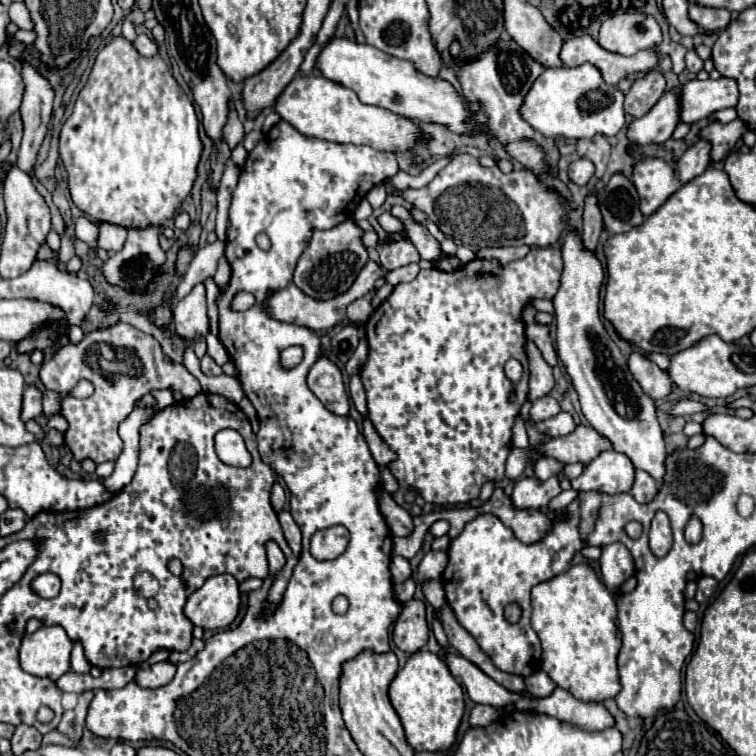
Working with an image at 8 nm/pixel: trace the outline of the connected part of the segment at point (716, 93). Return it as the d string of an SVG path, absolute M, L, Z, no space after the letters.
M721 77L719 81L687 81L681 85L679 95L679 119L683 123L695 123L705 119L709 113L735 107L739 101L737 83L733 79Z

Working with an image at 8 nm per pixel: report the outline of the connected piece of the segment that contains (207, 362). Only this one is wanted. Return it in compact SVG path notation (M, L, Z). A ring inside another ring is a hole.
M206 353L200 360L201 370L208 376L218 376L223 373L222 368Z

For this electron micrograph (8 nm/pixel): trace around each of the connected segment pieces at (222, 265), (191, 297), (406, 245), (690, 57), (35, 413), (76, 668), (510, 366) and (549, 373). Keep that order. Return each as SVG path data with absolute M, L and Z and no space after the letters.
M225 257L219 261L219 267L217 267L217 273L215 273L213 279L215 279L215 283L219 287L223 287L223 285L229 283L229 279L231 279L231 267L229 267L229 263L227 263Z
M203 283L195 285L185 299L173 303L173 319L175 319L175 331L181 339L195 339L209 333Z
M391 241L381 247L381 265L387 271L409 265L413 261L419 261L419 253L409 241Z
M691 49L691 51L687 53L685 61L687 61L687 71L689 71L689 73L695 73L695 75L697 75L697 73L703 69L703 61L697 57L695 49Z
M27 387L23 393L21 421L27 423L31 419L37 419L39 415L41 415L41 391L37 387Z
M73 653L71 655L71 671L73 673L87 673L91 669L91 665L87 663L83 653Z
M510 359L504 365L505 375L511 379L512 382L516 383L520 380L523 374L522 365L516 359Z
M527 341L527 355L529 355L529 365L531 365L527 399L533 403L539 397L545 397L553 389L553 369L541 357L541 351L535 347L533 341Z

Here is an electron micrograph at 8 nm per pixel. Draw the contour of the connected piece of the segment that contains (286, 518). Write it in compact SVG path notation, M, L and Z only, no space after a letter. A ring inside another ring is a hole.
M281 511L279 521L281 521L281 527L285 531L285 539L289 541L289 547L293 549L295 555L299 555L301 553L301 529L297 527L297 523L293 521L289 511Z

